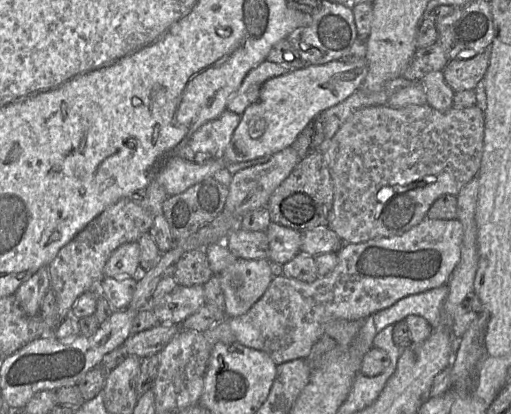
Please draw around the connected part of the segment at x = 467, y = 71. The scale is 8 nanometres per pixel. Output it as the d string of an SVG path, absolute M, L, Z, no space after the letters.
M490 47L470 59L449 60L443 73L454 92L475 90L489 67Z

